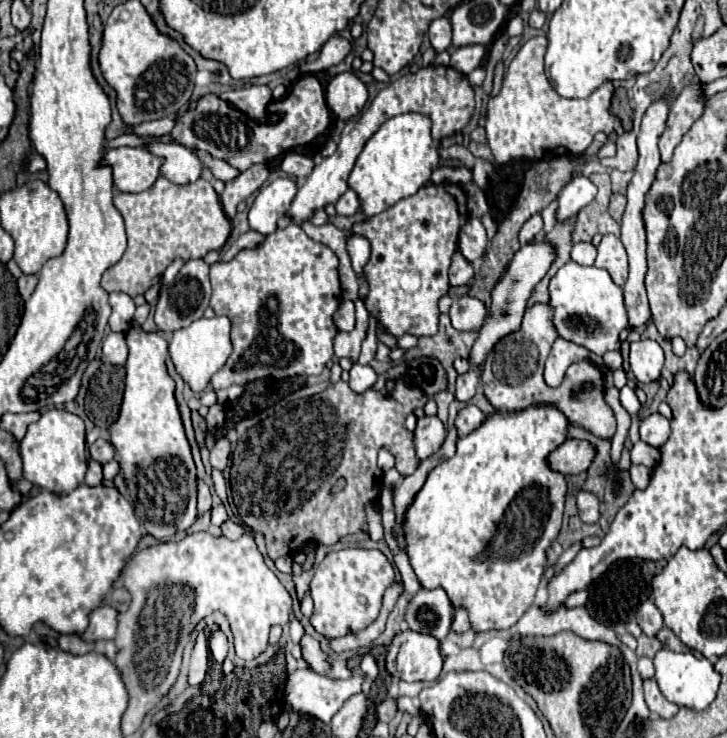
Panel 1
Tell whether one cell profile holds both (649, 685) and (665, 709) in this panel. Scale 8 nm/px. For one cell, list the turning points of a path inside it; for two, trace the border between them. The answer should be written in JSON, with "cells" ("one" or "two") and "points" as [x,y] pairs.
{"cells":"one","points":[[652,703]]}

